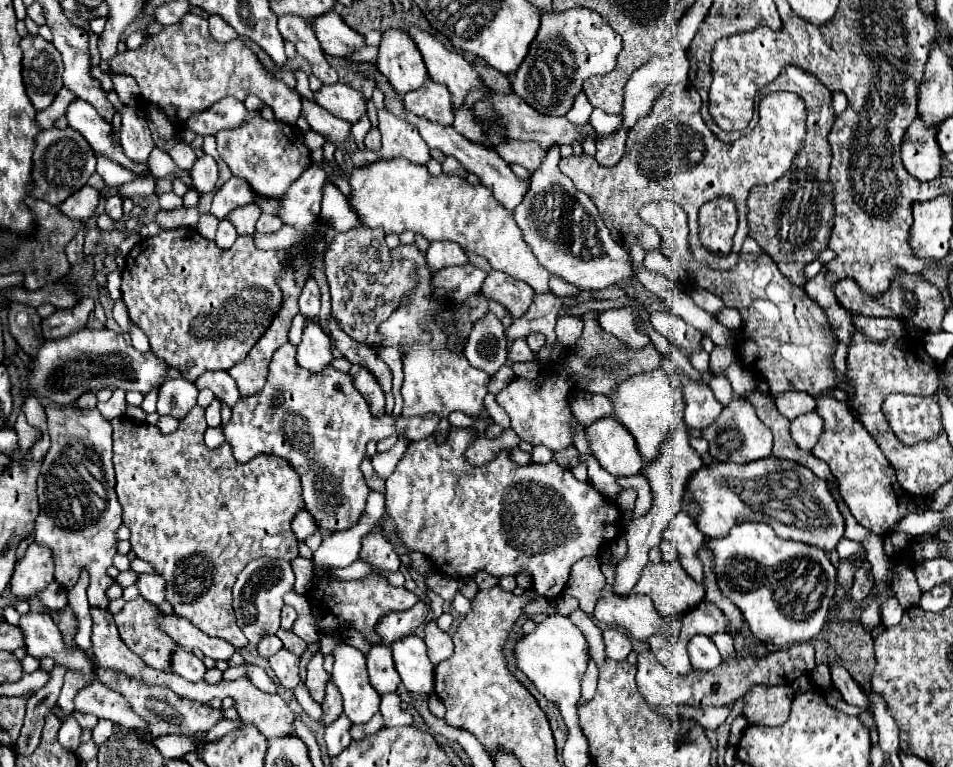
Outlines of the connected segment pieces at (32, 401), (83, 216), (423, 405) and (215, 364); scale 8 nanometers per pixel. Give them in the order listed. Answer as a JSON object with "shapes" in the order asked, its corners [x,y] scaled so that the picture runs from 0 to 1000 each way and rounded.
{"shapes":[[[[30,516],[24,527],[24,540],[28,545],[28,550],[41,561],[47,563],[47,537],[43,532],[43,524],[37,516]]],[[[91,240],[89,245],[85,245],[85,250],[72,256],[72,261],[68,261],[68,266],[64,266],[62,271],[79,287],[91,287],[100,279],[104,261],[106,261],[106,248]]],[[[435,318],[431,321],[417,321],[410,326],[412,336],[419,339],[429,339],[438,349],[438,375],[425,386],[425,399],[417,402],[404,422],[398,428],[398,438],[402,438],[404,451],[425,451],[425,464],[423,464],[423,542],[442,542],[448,537],[456,537],[463,545],[469,545],[473,537],[484,535],[490,542],[498,545],[507,535],[507,519],[511,514],[511,501],[513,501],[513,488],[496,480],[490,467],[482,459],[469,456],[469,435],[465,428],[461,428],[454,415],[456,415],[456,391],[454,391],[454,378],[450,370],[452,352],[448,349],[446,331],[438,326]]],[[[186,297],[186,300],[169,300],[165,308],[161,310],[152,310],[148,313],[135,331],[133,331],[133,339],[131,339],[131,352],[127,357],[129,362],[129,370],[127,370],[127,386],[133,396],[133,404],[135,404],[135,415],[152,433],[152,438],[156,441],[156,449],[158,449],[158,459],[167,467],[171,467],[177,477],[182,480],[188,480],[192,493],[196,493],[198,498],[203,498],[207,490],[211,490],[215,482],[240,482],[244,480],[247,475],[255,472],[259,467],[259,462],[263,459],[263,454],[270,449],[270,443],[278,435],[278,430],[282,428],[282,420],[286,420],[289,409],[295,404],[295,396],[297,396],[297,381],[295,375],[291,373],[291,360],[295,357],[297,352],[297,342],[293,339],[291,329],[286,326],[272,326],[268,318],[265,318],[265,308],[251,308],[247,313],[247,318],[242,323],[228,323],[228,318],[224,318],[224,313],[213,313],[213,308],[205,300],[205,297]]]]}

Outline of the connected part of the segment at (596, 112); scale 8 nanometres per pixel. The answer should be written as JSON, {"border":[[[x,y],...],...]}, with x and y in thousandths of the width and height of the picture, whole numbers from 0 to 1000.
{"border":[[[623,141],[618,160],[629,177],[633,177],[633,175],[641,175],[645,169],[645,164],[652,162],[652,151],[637,149],[637,146],[631,146],[629,141]]]}

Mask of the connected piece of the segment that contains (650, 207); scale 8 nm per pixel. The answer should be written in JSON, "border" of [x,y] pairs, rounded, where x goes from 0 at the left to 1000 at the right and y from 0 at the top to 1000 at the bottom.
{"border":[[[681,263],[671,274],[675,289],[689,297],[700,336],[721,336],[721,279],[710,263]]]}

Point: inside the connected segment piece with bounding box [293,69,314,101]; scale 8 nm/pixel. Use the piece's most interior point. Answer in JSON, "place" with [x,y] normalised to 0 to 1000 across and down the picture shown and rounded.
{"place":[318,116]}

